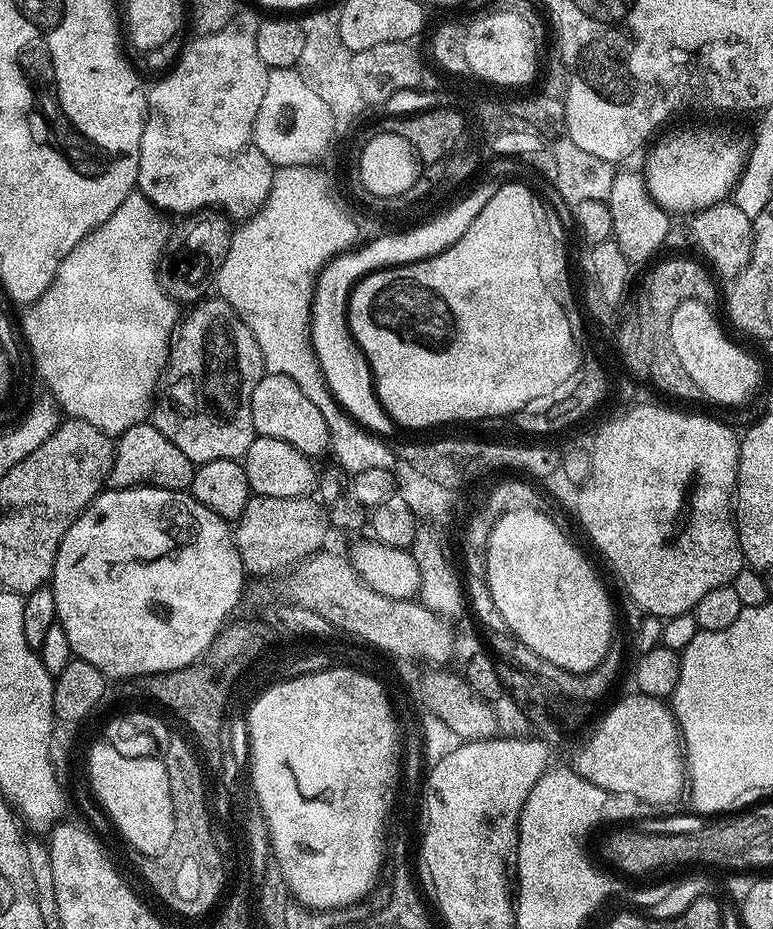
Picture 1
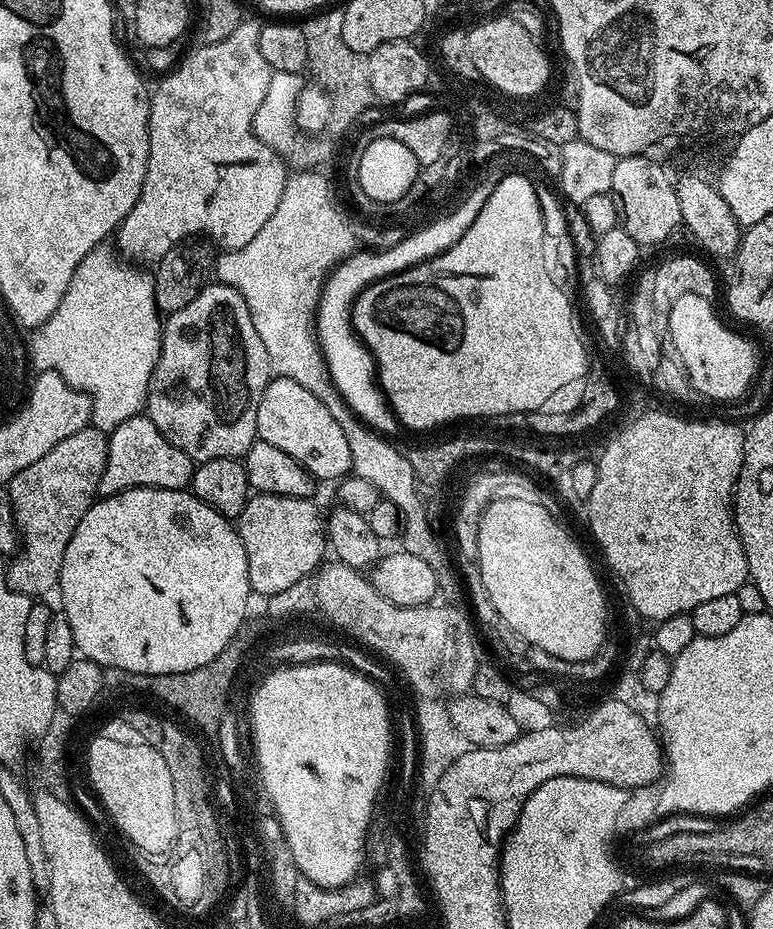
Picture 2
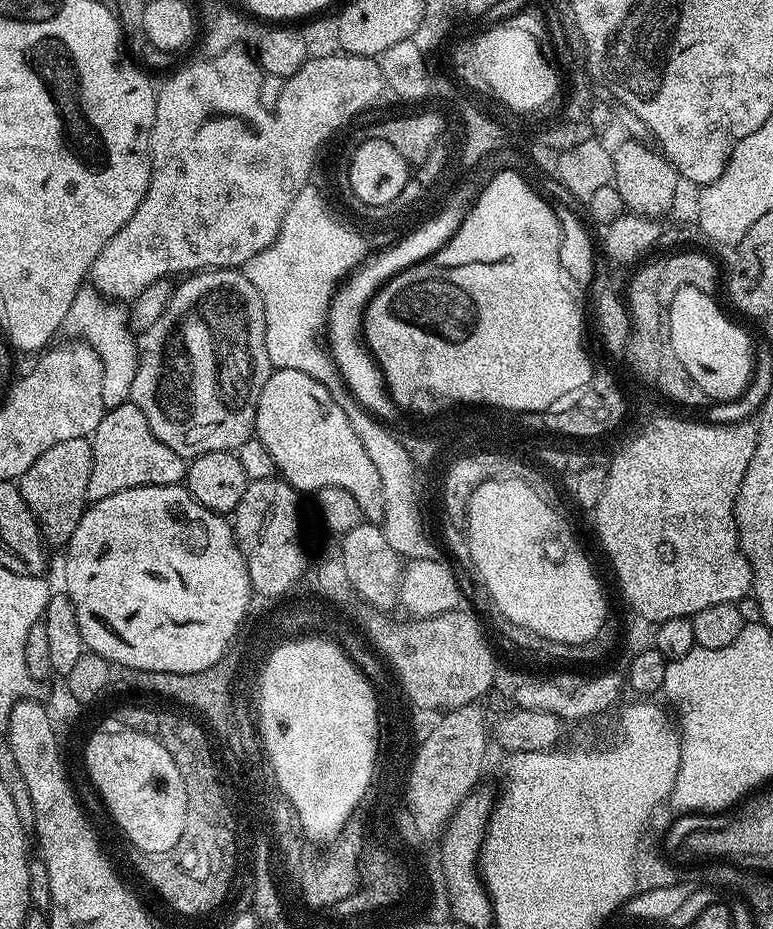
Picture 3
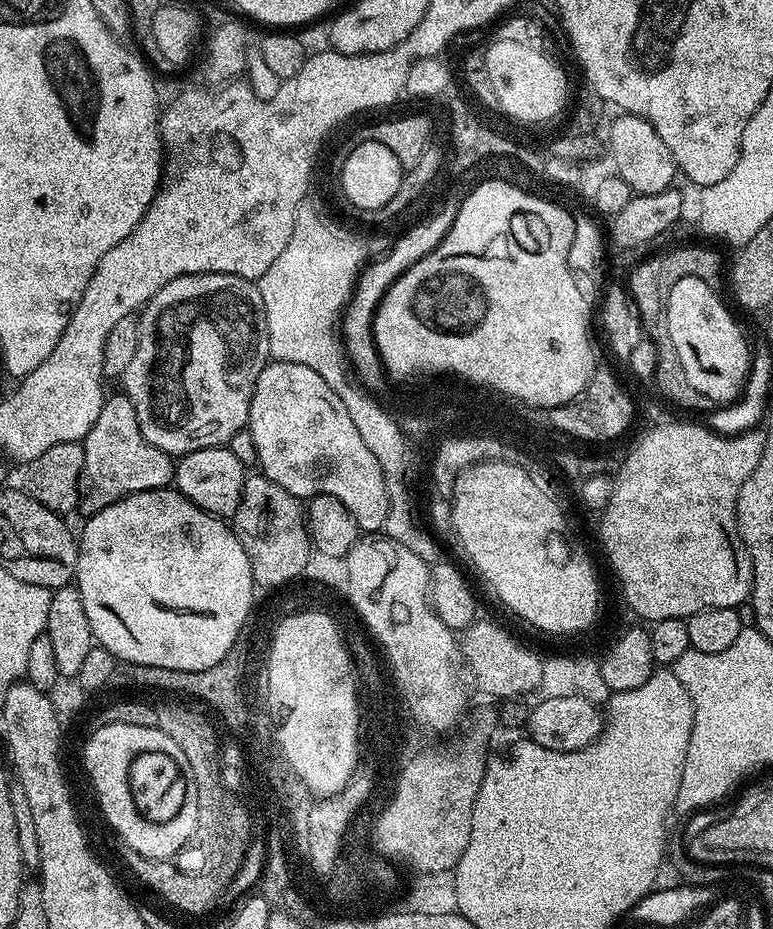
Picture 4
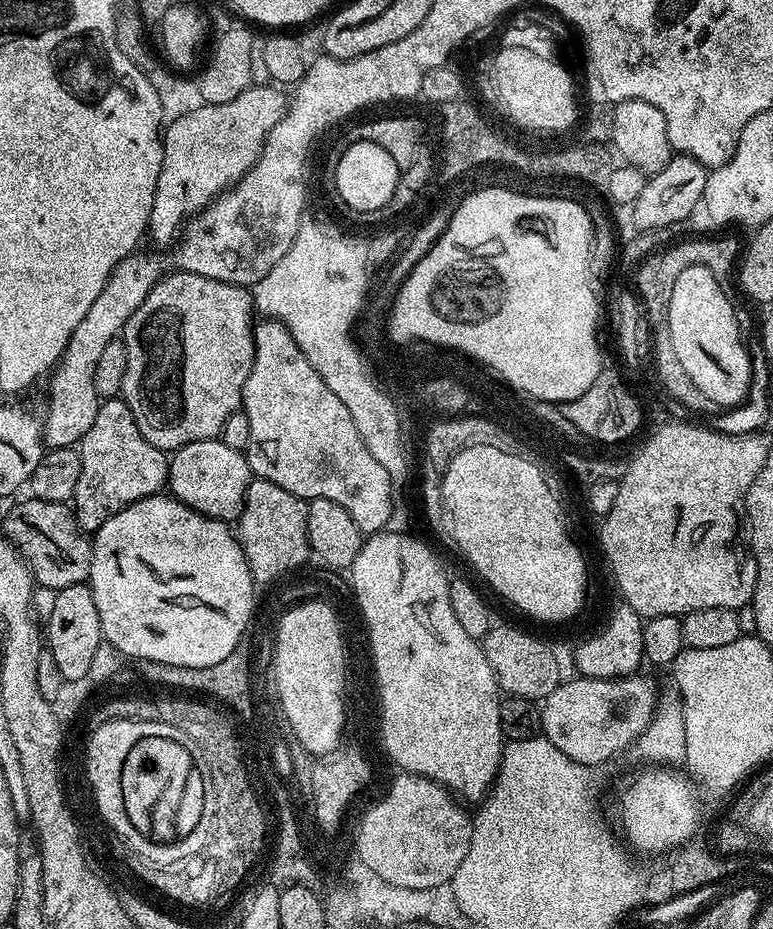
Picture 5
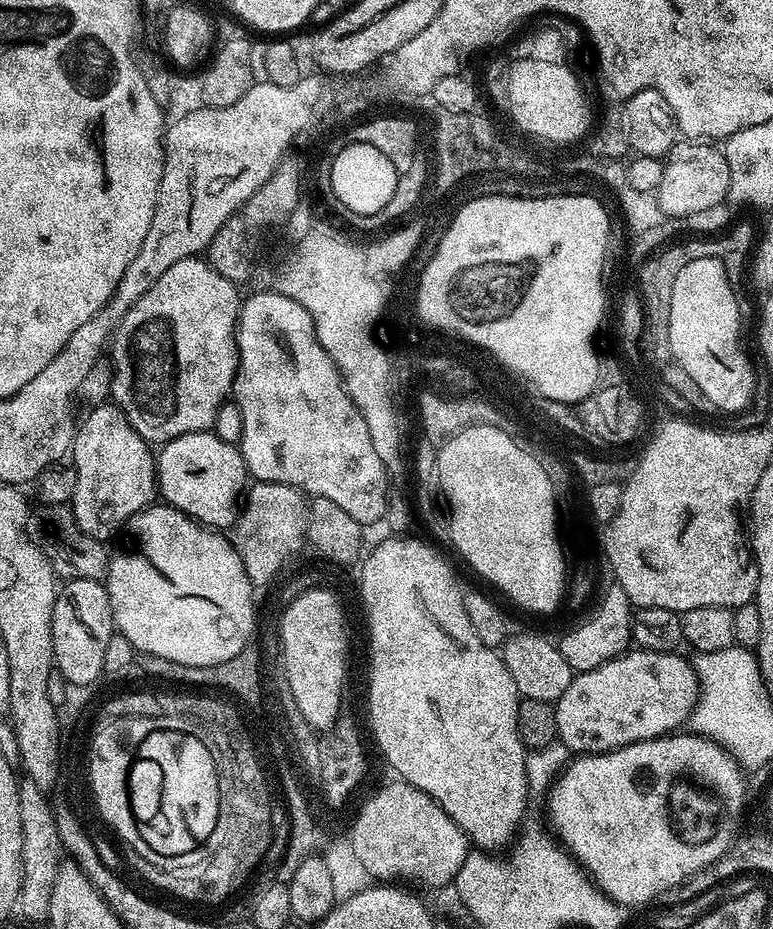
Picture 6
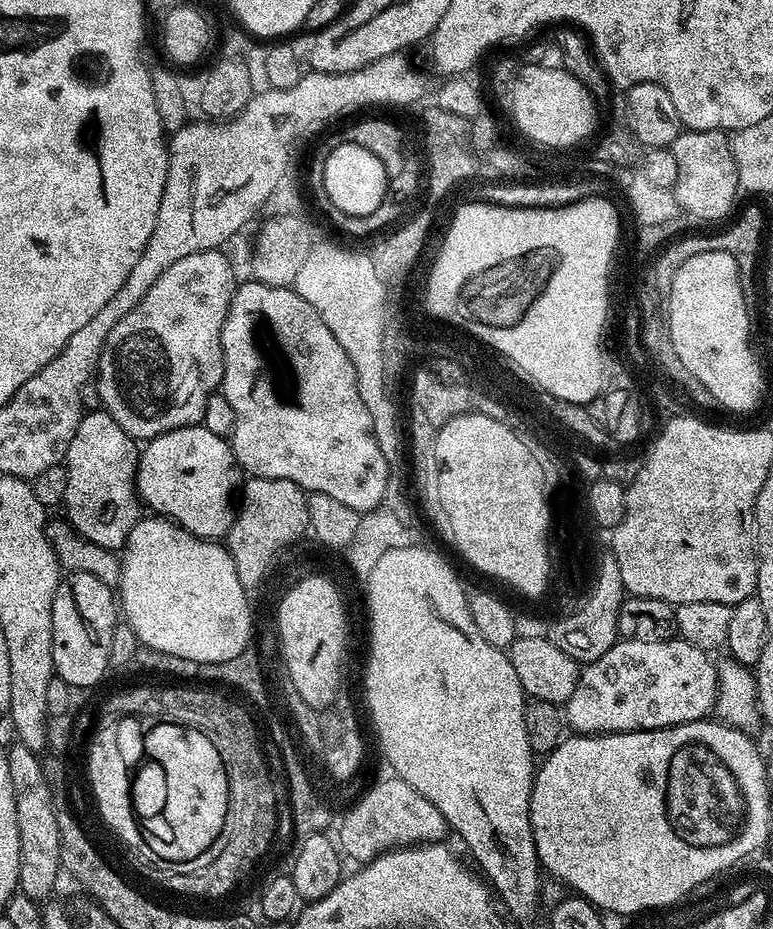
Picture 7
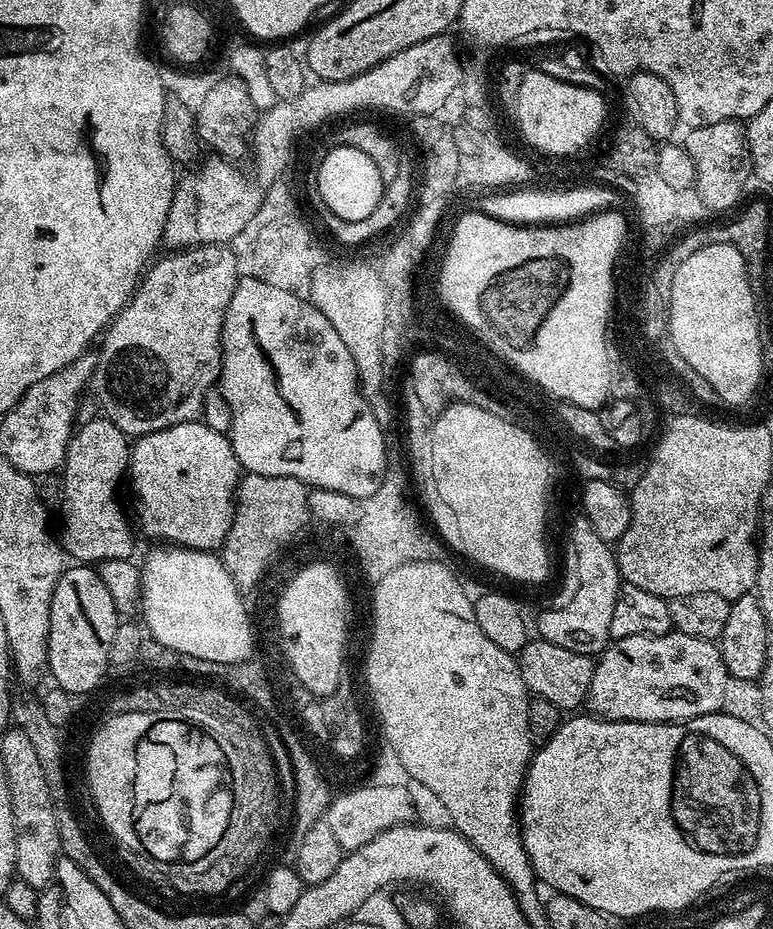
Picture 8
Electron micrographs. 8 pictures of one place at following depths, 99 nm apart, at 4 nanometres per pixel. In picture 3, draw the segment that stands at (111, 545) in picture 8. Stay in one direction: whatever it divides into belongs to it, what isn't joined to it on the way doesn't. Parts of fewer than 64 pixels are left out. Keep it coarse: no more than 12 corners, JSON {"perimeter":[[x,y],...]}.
{"perimeter":[[131,402],[92,431],[89,501],[180,484],[185,457]]}

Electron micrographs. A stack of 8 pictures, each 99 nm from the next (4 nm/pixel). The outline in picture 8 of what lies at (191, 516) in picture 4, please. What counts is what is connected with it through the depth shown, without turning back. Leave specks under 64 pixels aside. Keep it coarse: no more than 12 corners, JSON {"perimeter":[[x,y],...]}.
{"perimeter":[[215,551],[140,568],[151,639],[220,665],[253,659],[252,620]]}

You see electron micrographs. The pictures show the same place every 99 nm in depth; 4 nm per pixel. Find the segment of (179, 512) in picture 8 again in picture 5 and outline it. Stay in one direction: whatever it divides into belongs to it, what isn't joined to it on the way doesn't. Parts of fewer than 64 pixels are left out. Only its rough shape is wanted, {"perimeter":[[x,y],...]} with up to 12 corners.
{"perimeter":[[219,438],[175,449],[171,495],[211,520],[239,521],[253,478]]}

